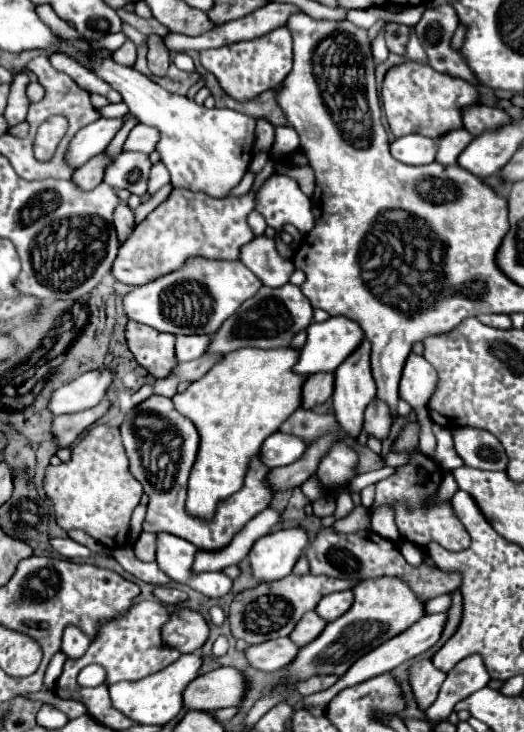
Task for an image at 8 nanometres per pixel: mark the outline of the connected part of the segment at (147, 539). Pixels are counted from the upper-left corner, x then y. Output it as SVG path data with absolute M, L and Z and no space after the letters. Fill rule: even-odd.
M142 533L134 545L134 555L140 561L154 561L156 555L156 535L154 533Z

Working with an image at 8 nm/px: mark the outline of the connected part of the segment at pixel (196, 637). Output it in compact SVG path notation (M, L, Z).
M180 607L170 613L166 625L162 625L160 631L164 645L178 649L180 653L194 653L206 643L210 625L200 611Z

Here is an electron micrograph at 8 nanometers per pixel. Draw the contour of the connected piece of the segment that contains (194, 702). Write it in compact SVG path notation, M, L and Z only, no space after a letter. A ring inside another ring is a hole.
M220 667L198 675L182 693L186 709L216 711L220 707L240 705L244 695L244 677L234 667Z

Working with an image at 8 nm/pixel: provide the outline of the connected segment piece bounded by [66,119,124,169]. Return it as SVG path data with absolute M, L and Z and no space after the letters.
M98 119L84 129L80 129L66 149L66 165L70 169L78 169L80 165L88 163L94 155L100 155L112 137L122 127L122 119Z

